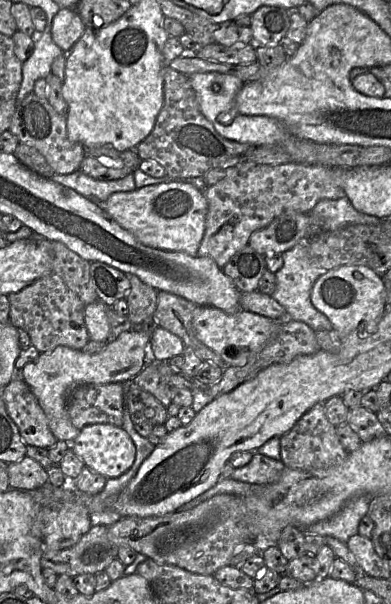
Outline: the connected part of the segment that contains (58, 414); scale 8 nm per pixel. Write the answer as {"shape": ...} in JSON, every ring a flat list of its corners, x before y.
{"shape":[[134,327,129,331,123,332,116,338,110,338,98,353,88,354,82,350,75,350,66,346,58,346,51,351,41,353,35,361,26,364,21,369,23,381,29,386,37,398,41,408,48,418,50,430,57,440,72,442,78,436,80,431,73,426,68,415,67,404,71,391,77,386,84,384,130,382,146,364,154,360,150,357,149,342,149,330,144,327]]}

